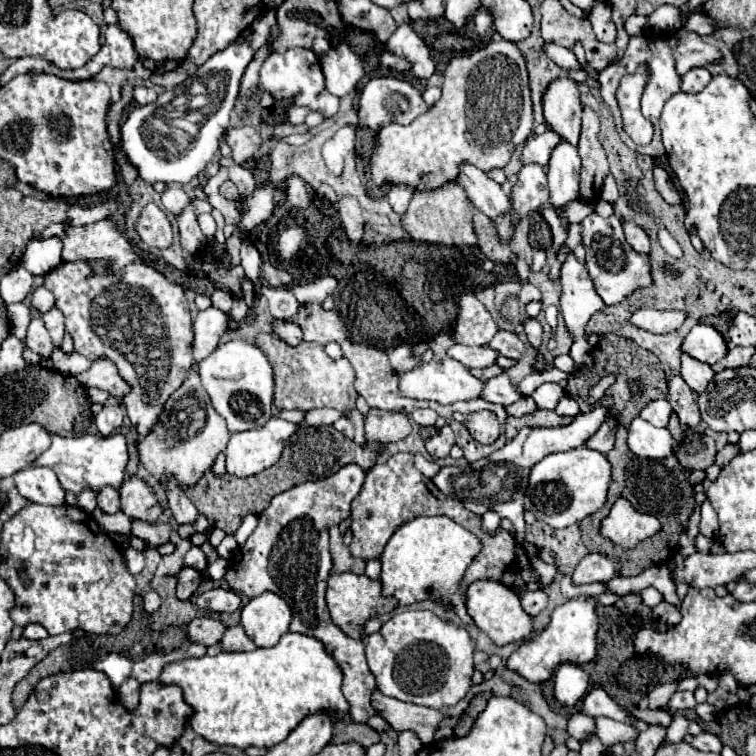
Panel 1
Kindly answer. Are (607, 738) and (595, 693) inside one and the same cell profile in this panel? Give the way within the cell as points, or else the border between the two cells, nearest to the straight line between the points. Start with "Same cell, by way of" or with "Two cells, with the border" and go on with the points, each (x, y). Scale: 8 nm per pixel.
Two cells, with the border (595, 719), (597, 717), (603, 716), (613, 718), (614, 720), (620, 722), (627, 721), (627, 723), (630, 724)

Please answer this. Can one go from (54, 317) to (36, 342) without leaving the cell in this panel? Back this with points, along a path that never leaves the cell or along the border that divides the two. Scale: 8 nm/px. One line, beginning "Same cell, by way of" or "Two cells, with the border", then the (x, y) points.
Two cells, with the border (42, 315), (46, 328), (50, 333), (52, 342), (55, 344), (55, 347)

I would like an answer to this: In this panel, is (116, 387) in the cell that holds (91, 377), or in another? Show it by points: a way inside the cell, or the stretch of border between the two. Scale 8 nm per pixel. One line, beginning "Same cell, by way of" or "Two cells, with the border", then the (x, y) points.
Same cell, by way of (118, 381)

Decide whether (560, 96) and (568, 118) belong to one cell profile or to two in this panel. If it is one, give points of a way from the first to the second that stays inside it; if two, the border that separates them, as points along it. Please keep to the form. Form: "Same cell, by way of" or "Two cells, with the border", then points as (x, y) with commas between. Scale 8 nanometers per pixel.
Same cell, by way of (565, 107)

